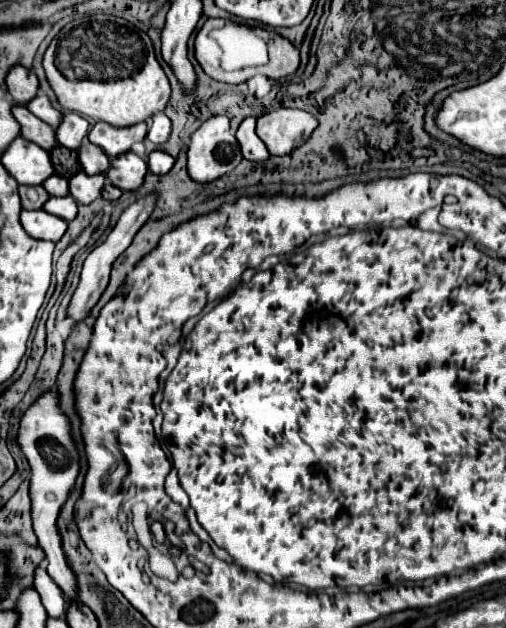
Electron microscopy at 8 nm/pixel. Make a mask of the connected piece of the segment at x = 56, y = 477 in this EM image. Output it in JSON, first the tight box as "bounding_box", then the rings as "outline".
{"bounding_box":[18,389,78,601],"outline":[[[52,389],[50,393],[44,393],[34,405],[26,409],[20,421],[20,433],[18,433],[18,445],[22,453],[26,455],[30,463],[30,497],[32,497],[32,521],[34,531],[38,537],[40,547],[46,553],[48,561],[48,575],[58,583],[58,587],[64,591],[64,595],[70,601],[76,601],[76,577],[72,569],[68,567],[66,555],[62,551],[60,533],[56,527],[58,511],[64,505],[76,475],[78,475],[78,451],[70,439],[70,421],[58,407],[58,395]]]}

